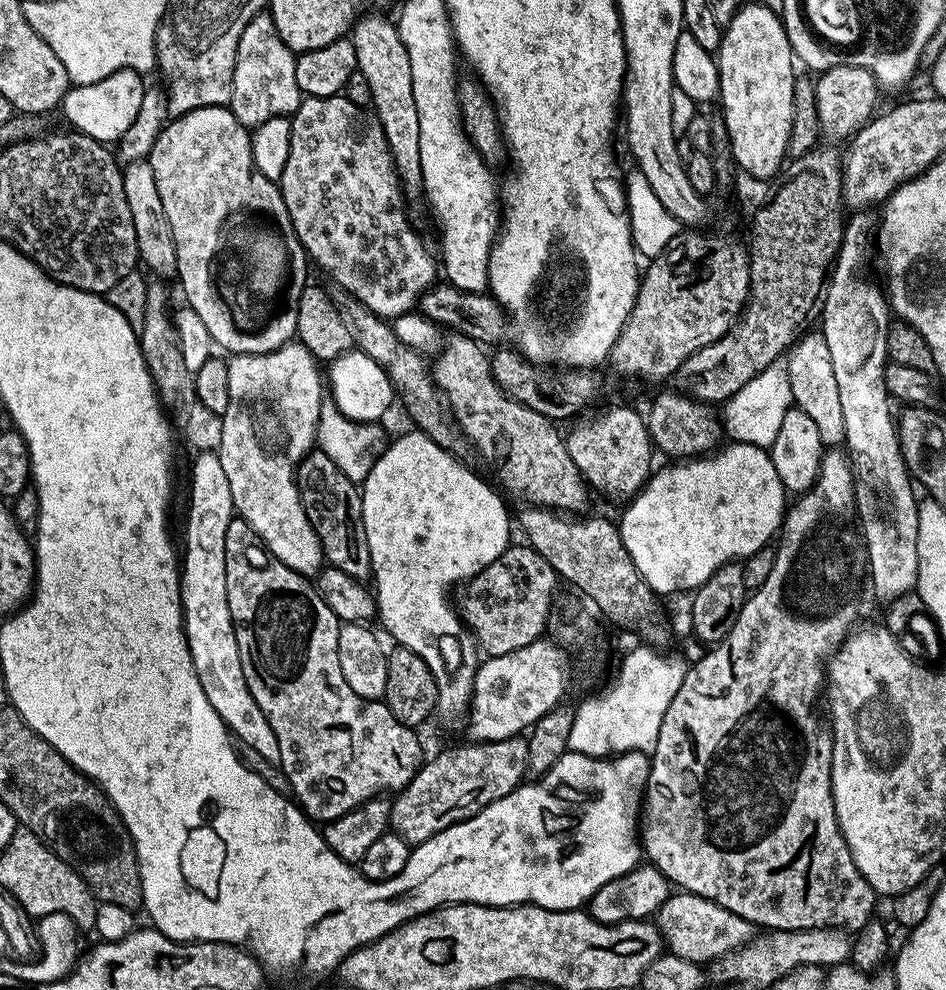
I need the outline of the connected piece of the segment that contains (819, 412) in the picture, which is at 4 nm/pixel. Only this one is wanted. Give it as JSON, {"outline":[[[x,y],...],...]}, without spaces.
{"outline":[[[804,334],[793,343],[786,356],[790,385],[793,391],[793,405],[803,410],[818,426],[820,440],[825,446],[844,444],[846,421],[842,418],[842,406],[838,385],[834,379],[834,366],[830,366],[830,350],[826,350],[823,335]]]}

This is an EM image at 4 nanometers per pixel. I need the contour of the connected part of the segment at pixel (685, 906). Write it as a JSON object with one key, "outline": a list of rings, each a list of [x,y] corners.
{"outline":[[[676,890],[656,912],[656,929],[667,951],[678,958],[686,958],[701,966],[711,965],[713,960],[721,960],[726,954],[736,952],[743,944],[754,938],[754,926],[746,918],[710,902],[693,892]]]}

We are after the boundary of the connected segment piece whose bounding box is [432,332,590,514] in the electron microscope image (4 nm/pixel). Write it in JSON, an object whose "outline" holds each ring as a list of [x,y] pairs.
{"outline":[[[451,333],[440,356],[432,364],[433,380],[439,386],[452,411],[452,417],[464,436],[471,441],[477,453],[484,452],[498,466],[499,487],[508,490],[516,498],[525,498],[524,502],[531,507],[551,508],[566,514],[582,514],[588,509],[589,487],[570,458],[567,441],[558,432],[559,428],[552,420],[536,410],[522,406],[518,401],[509,398],[501,390],[493,377],[491,359],[485,349],[477,342],[460,333]]]}

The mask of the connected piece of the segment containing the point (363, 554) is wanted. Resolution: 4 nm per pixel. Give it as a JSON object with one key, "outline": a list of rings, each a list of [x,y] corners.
{"outline":[[[322,451],[307,452],[296,465],[296,489],[306,518],[318,534],[325,561],[342,570],[350,578],[361,582],[373,575],[370,550],[366,546],[366,530],[362,522],[361,489],[351,481]]]}

